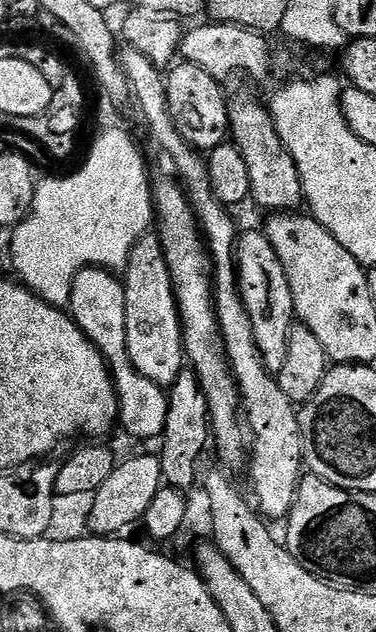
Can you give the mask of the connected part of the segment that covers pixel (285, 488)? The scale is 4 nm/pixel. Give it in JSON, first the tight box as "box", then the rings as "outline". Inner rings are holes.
{"box":[119,48,303,521],"outline":[[[134,48],[122,51],[119,59],[154,142],[173,159],[176,179],[183,182],[185,191],[189,193],[189,201],[193,203],[193,210],[201,221],[201,230],[209,245],[209,255],[213,257],[212,277],[217,301],[217,321],[221,324],[221,337],[225,339],[225,355],[229,357],[229,366],[237,377],[237,391],[241,394],[243,412],[247,417],[247,432],[248,435],[249,432],[253,435],[253,461],[249,464],[249,476],[253,479],[253,492],[257,495],[256,507],[270,521],[277,520],[280,516],[281,519],[288,517],[303,475],[301,422],[298,409],[263,366],[263,358],[253,341],[251,318],[241,296],[235,263],[239,228],[233,225],[233,220],[229,217],[230,209],[218,202],[211,190],[206,157],[190,146],[179,134],[179,130],[175,130],[173,120],[169,117],[169,103],[165,93],[167,80],[162,69],[156,68]]]}

